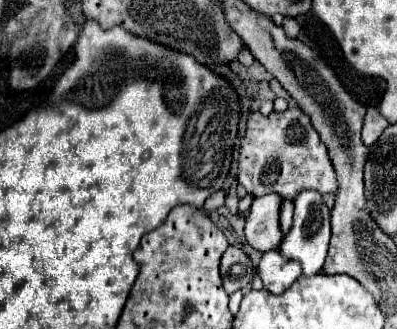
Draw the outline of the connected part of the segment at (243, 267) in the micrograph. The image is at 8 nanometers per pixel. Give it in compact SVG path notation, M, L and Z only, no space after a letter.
M229 246L221 258L221 280L227 294L233 294L235 290L243 290L249 286L253 276L253 264L251 258L235 246Z

